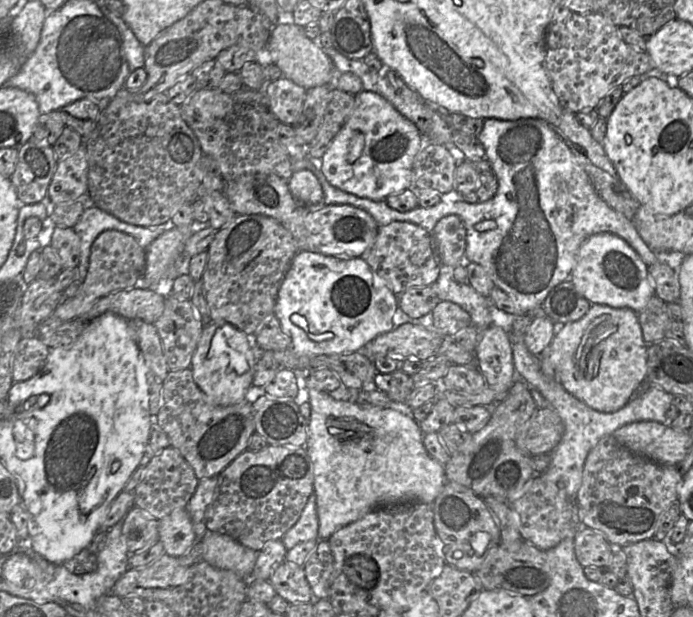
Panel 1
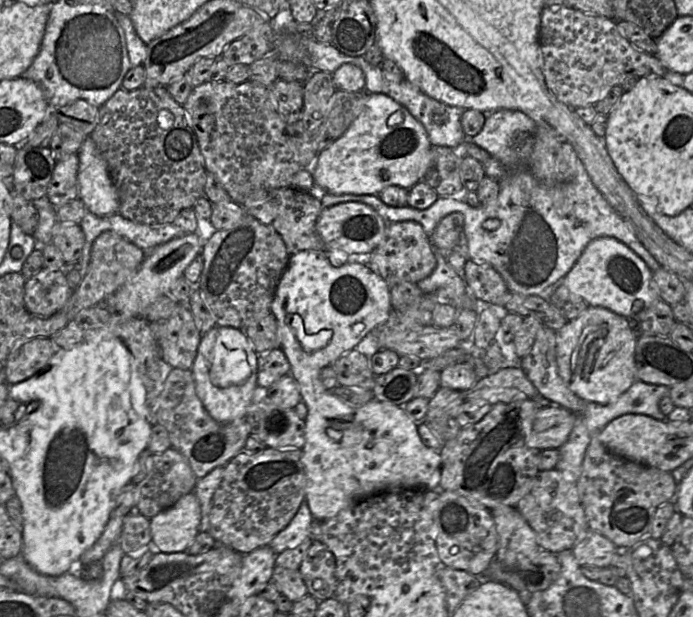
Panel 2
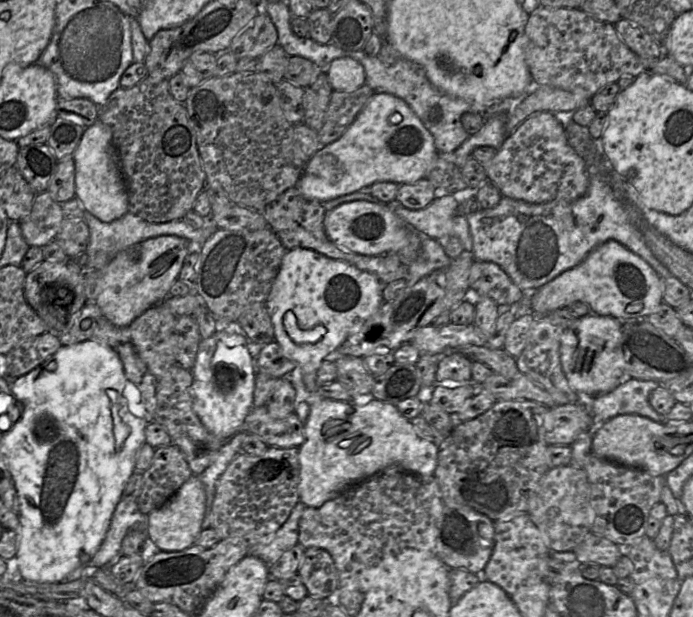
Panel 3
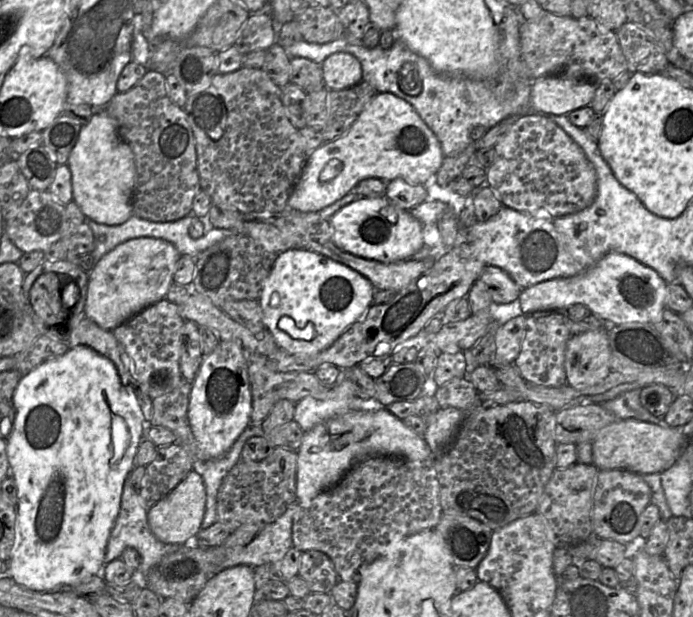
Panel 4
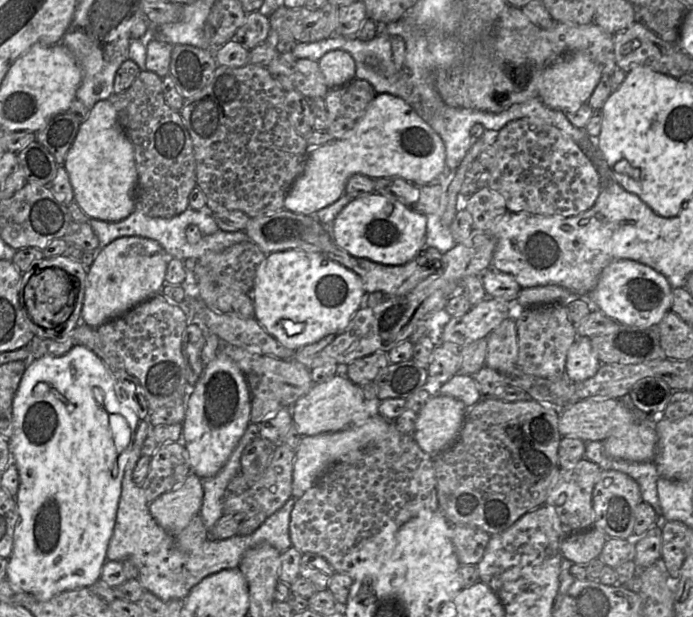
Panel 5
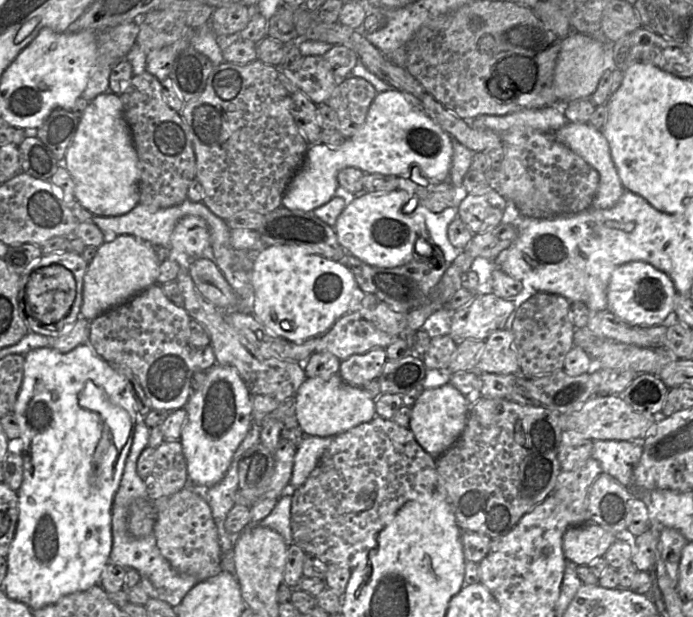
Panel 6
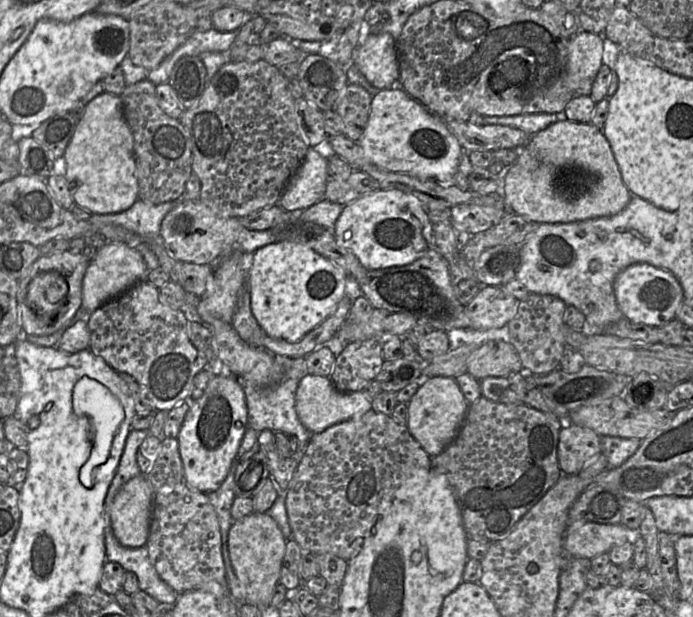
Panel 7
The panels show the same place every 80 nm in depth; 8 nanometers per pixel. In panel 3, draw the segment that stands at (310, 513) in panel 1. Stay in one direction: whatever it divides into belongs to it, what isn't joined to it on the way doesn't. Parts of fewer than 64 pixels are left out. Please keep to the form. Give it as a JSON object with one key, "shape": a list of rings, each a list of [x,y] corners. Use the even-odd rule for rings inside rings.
{"shape":[[[298,502],[287,521],[273,534],[269,534],[249,547],[249,555],[263,560],[268,566],[274,564],[286,551],[294,547],[299,539],[299,520],[307,506]]]}

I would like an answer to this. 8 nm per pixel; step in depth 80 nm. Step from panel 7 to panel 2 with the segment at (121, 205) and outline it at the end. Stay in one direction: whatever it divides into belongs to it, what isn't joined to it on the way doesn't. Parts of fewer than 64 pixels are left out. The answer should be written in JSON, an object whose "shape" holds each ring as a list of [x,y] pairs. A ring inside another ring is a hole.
{"shape":[[[85,137],[79,151],[78,198],[87,210],[106,217],[119,211],[118,192],[96,143]]]}

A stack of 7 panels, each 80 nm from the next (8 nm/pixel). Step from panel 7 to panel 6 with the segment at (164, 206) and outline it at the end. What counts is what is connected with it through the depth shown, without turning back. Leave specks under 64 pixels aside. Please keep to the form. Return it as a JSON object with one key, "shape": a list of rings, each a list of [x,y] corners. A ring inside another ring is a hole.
{"shape":[[[188,199],[179,205],[164,209],[148,209],[138,203],[130,212],[124,215],[114,217],[93,216],[92,222],[102,231],[105,242],[113,241],[119,235],[130,235],[153,246],[170,249],[171,234],[178,221],[188,215],[203,219],[204,210],[206,210],[206,206],[202,202],[192,202]]]}

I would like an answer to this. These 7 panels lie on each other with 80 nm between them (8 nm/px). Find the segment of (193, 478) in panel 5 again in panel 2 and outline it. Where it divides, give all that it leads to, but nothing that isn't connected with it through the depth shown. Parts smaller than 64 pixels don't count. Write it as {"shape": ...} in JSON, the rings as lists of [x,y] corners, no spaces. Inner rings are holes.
{"shape":[[[194,492],[150,519],[152,542],[159,552],[187,552],[199,533],[201,508]]]}

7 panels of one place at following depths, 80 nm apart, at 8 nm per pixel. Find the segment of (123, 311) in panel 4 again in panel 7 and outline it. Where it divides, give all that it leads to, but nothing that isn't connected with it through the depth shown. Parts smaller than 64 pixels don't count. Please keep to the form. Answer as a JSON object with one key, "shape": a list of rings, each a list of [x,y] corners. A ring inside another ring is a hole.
{"shape":[[[108,242],[100,248],[90,261],[82,283],[82,308],[88,314],[106,302],[115,299],[136,283],[146,280],[147,266],[141,253],[133,246],[123,242]]]}

